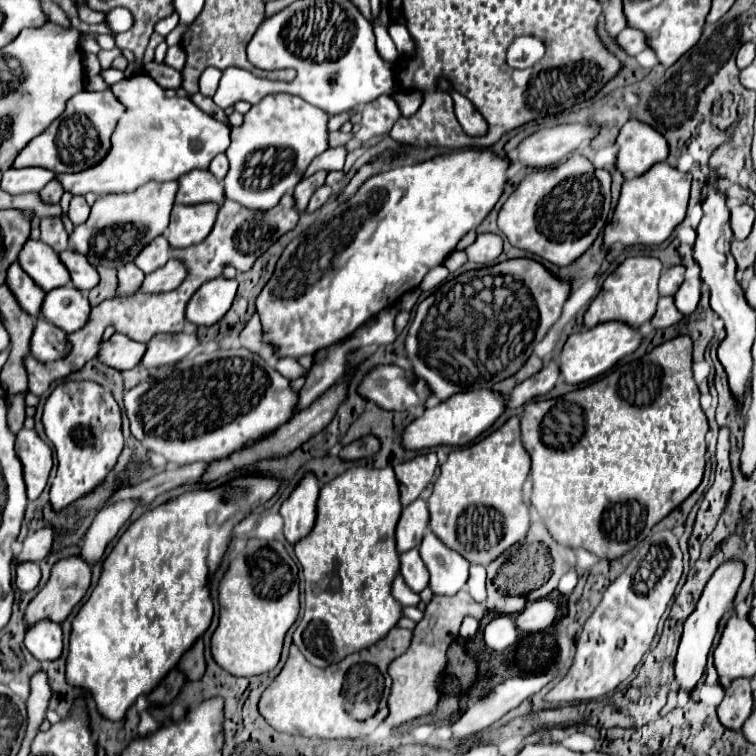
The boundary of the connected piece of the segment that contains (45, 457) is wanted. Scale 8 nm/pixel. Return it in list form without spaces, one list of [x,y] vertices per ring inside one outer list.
[[[23,428],[17,434],[17,444],[15,444],[17,456],[23,464],[23,478],[27,484],[27,498],[37,500],[39,494],[43,492],[51,466],[53,466],[53,456],[51,448],[37,436],[35,430]]]

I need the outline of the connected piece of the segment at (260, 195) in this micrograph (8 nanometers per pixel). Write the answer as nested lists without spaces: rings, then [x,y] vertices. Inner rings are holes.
[[[269,94],[259,104],[251,106],[245,114],[245,122],[239,128],[231,128],[231,146],[227,148],[229,172],[223,180],[225,198],[235,200],[237,204],[251,210],[269,210],[273,208],[283,194],[291,192],[301,176],[305,174],[309,162],[329,148],[329,130],[327,130],[329,114],[301,100],[299,96],[289,94]]]

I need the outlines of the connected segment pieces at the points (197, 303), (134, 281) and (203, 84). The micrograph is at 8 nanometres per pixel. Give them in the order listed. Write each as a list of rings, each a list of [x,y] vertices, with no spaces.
[[[227,278],[209,280],[189,300],[185,312],[187,320],[193,322],[195,326],[211,326],[219,322],[231,308],[235,292],[237,292],[237,280]]]
[[[123,264],[119,268],[119,290],[117,294],[133,294],[143,282],[143,272],[135,264]]]
[[[205,68],[201,78],[199,78],[199,92],[203,96],[213,96],[215,90],[217,90],[219,78],[221,78],[221,70],[219,68]]]

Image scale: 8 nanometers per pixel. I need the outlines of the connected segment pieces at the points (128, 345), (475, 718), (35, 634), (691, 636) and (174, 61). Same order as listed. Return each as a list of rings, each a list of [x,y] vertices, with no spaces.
[[[113,334],[109,342],[101,342],[101,350],[97,354],[103,364],[115,370],[137,368],[141,356],[145,356],[145,344],[133,342],[123,334]]]
[[[537,674],[537,676],[517,676],[507,678],[499,686],[495,686],[485,698],[475,702],[467,708],[467,712],[453,724],[453,738],[463,740],[475,732],[485,730],[493,722],[497,722],[501,716],[505,716],[509,710],[517,708],[523,700],[527,700],[531,694],[539,692],[551,676]]]
[[[49,620],[29,626],[29,630],[25,634],[25,646],[39,662],[57,660],[63,652],[61,626],[55,622],[49,622]]]
[[[725,562],[721,564],[715,574],[711,576],[711,580],[707,582],[695,612],[685,620],[685,630],[681,636],[681,644],[679,644],[679,652],[677,652],[677,662],[675,662],[675,678],[681,682],[683,690],[693,690],[697,680],[701,678],[703,670],[705,670],[705,662],[707,662],[707,654],[711,650],[713,638],[717,634],[719,628],[719,620],[723,618],[725,610],[733,604],[735,592],[739,588],[743,580],[743,564],[741,562]]]
[[[177,44],[177,46],[171,46],[171,48],[167,50],[165,64],[173,66],[175,70],[183,70],[183,66],[185,66],[185,60],[187,60],[187,56],[185,56],[185,50],[183,50],[179,44]]]

